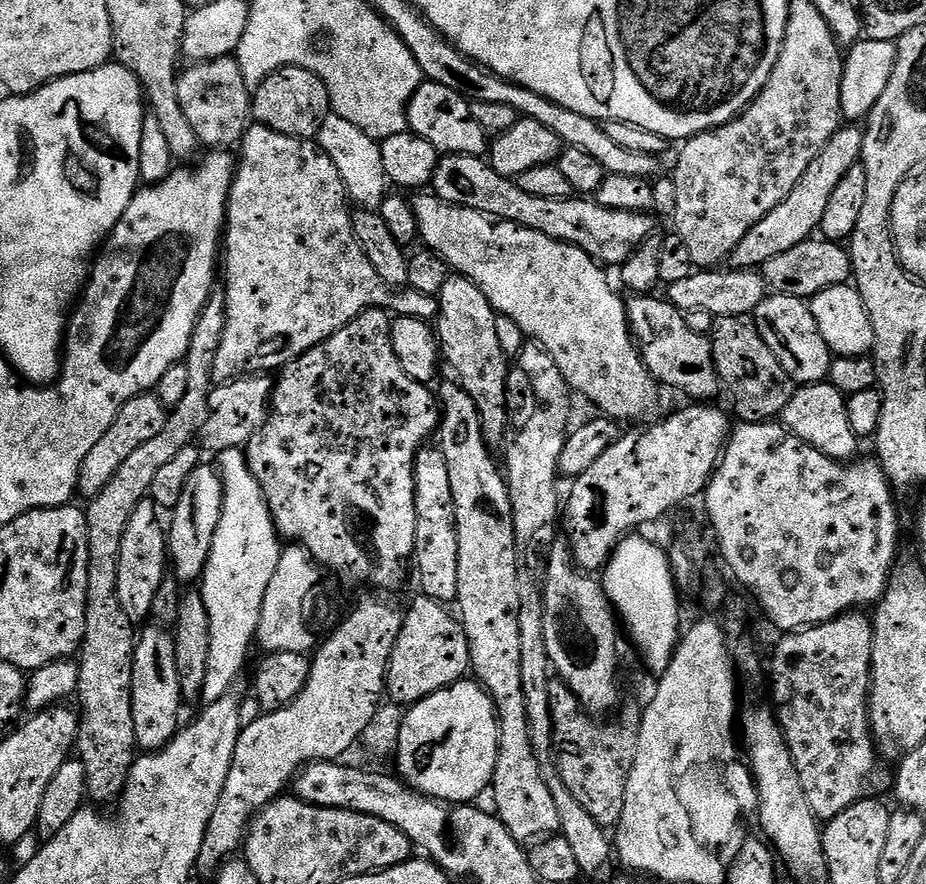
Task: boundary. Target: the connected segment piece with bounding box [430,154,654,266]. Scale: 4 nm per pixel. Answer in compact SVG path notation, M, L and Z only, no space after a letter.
M444 154L437 159L436 173L432 176L431 191L442 197L446 202L473 208L479 212L485 212L488 216L497 220L509 220L515 224L526 226L530 230L538 230L555 240L562 240L566 244L572 244L581 248L585 254L601 265L616 264L622 266L632 257L637 247L646 242L653 235L652 216L646 212L627 212L626 210L610 210L606 206L597 204L592 198L569 198L559 200L558 198L534 198L534 194L526 194L516 184L515 179L498 174L487 159L479 156L457 156L455 154Z

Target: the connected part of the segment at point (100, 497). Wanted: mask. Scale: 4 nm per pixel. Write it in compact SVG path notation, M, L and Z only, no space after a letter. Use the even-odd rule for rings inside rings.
M213 294L206 302L198 322L194 322L194 330L190 334L190 346L186 350L182 363L187 371L187 389L176 408L168 413L166 426L154 434L150 442L138 446L122 466L118 466L118 474L102 486L97 496L87 501L88 508L84 512L86 518L86 538L88 539L88 573L86 574L86 614L84 615L84 642L80 645L78 663L80 666L80 690L78 693L78 715L80 717L80 739L78 741L78 759L86 766L86 782L88 783L88 800L93 805L115 805L124 795L124 787L130 778L130 770L138 755L138 745L134 734L134 710L132 709L132 675L134 674L134 654L138 639L137 629L130 618L126 618L126 610L122 610L122 602L118 602L118 562L122 554L122 538L126 534L126 526L130 526L130 518L134 510L138 510L138 502L149 499L154 478L178 455L181 450L193 447L200 431L206 426L206 414L210 406L210 394L214 387L214 357L218 354L218 346L222 346L222 334L226 334L226 302L223 295Z

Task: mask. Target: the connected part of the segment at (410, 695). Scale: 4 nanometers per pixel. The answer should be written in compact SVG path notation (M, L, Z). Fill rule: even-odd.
M423 594L417 595L417 597L417 600L412 604L412 609L410 607L407 609L404 625L398 634L398 642L394 646L392 657L388 663L387 695L393 696L398 703L404 704L403 706L414 705L422 698L465 679L472 662L468 635L464 633L463 623L453 613L452 617L448 613L449 609L440 601Z

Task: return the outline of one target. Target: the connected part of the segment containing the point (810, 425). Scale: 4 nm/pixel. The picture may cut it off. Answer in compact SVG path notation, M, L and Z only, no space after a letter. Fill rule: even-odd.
M825 382L797 387L784 407L782 423L798 438L812 444L820 452L833 456L836 460L848 462L857 455L855 452L858 443L857 434L850 426L851 417L848 412L848 397L833 384Z

